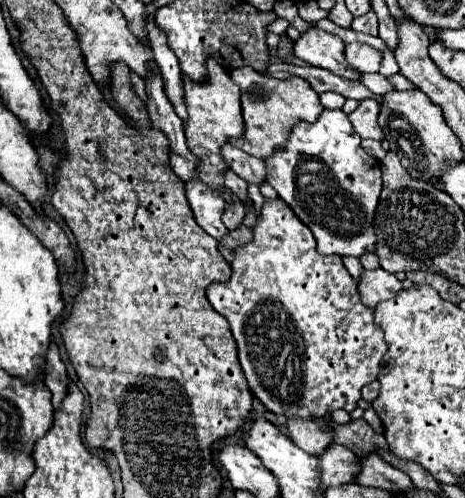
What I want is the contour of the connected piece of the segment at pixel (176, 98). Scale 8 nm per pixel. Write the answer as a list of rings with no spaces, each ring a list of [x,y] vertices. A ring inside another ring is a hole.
[[[147,22],[147,30],[149,30],[149,42],[151,42],[151,50],[155,54],[155,62],[161,70],[161,76],[165,82],[167,98],[175,106],[177,116],[183,120],[183,86],[179,86],[179,78],[181,78],[179,62],[177,62],[175,54],[171,52],[171,48],[167,46],[167,36],[163,36],[163,30],[159,30],[159,26],[151,24],[151,22]]]

